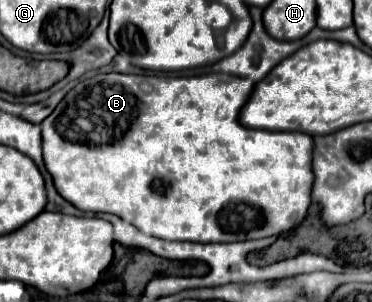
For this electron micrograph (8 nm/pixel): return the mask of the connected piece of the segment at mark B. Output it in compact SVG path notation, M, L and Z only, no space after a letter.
M97 74L79 82L67 92L59 106L43 120L41 138L43 138L43 162L53 178L53 184L61 198L71 202L83 212L109 212L127 220L141 232L163 238L163 240L187 240L187 242L241 242L265 238L281 232L289 232L299 226L311 206L311 150L313 138L301 132L269 132L269 130L251 130L241 126L239 110L247 102L253 90L251 80L227 74L207 74L207 76L135 76L135 74Z

